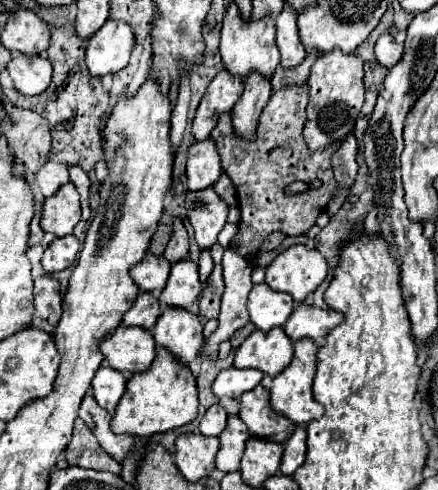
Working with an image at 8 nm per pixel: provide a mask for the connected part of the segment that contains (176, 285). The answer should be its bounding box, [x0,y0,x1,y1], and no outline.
[159,260,203,310]

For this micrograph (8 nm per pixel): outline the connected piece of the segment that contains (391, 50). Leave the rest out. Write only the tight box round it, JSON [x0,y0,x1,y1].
[375,32,403,70]

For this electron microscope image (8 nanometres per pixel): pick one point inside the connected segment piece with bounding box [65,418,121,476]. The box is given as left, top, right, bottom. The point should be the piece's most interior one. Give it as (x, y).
(83, 451)

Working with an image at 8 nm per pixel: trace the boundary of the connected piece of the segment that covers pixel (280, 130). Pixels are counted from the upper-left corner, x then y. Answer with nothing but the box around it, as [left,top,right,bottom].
[211,84,341,258]

